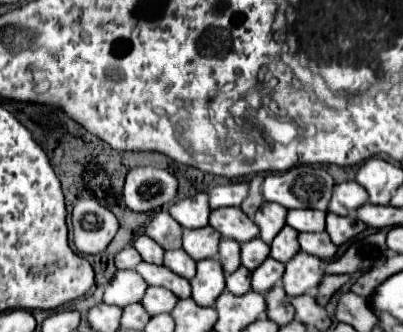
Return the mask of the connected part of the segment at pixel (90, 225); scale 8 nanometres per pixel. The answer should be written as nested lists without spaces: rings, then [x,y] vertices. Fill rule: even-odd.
[[[80,200],[72,210],[74,246],[82,254],[102,252],[118,230],[116,216],[96,200]]]

